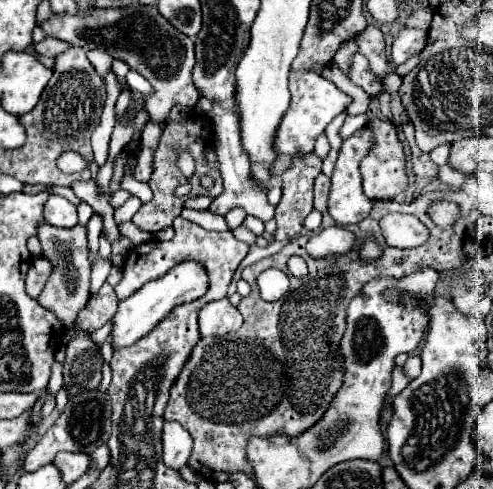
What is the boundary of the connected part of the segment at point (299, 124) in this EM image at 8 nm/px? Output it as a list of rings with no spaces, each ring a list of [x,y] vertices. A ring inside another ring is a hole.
[[[290,69],[290,91],[292,101],[288,111],[284,113],[280,127],[276,129],[276,151],[280,151],[280,157],[292,157],[298,159],[304,153],[314,151],[316,137],[324,133],[328,123],[346,109],[346,105],[352,103],[352,99],[342,93],[330,79],[324,79],[322,75],[314,71],[296,71]]]

